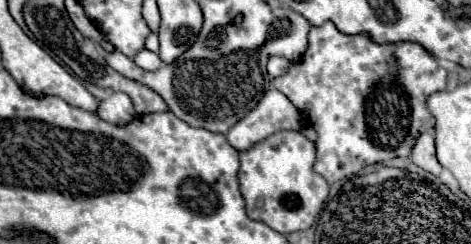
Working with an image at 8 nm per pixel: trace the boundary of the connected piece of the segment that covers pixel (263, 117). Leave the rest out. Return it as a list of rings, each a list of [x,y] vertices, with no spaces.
[[[278,89],[266,91],[264,99],[240,119],[228,133],[226,141],[236,151],[248,151],[252,145],[266,141],[278,131],[300,131],[302,121],[296,107]]]

